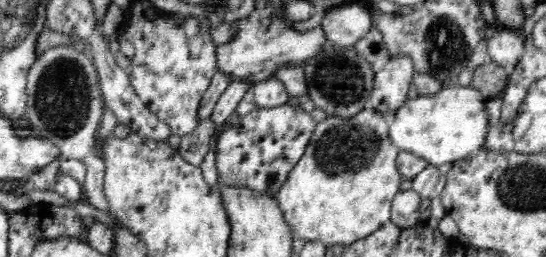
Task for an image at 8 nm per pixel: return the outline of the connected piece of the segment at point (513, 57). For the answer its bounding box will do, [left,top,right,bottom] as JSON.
[485,29,525,75]

